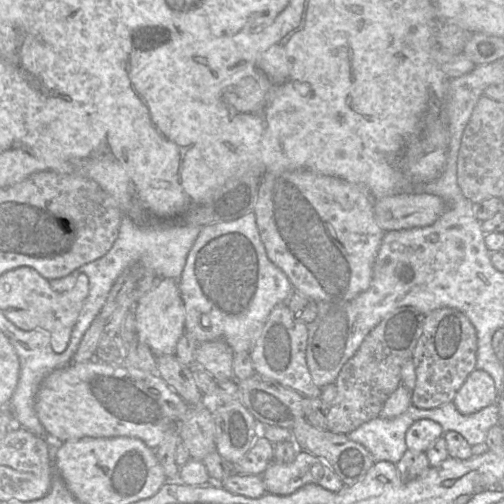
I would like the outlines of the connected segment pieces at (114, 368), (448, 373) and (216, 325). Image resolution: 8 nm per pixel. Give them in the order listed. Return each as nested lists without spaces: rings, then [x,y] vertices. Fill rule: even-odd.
[[[95,359],[52,371],[43,380],[35,401],[35,412],[51,441],[124,436],[138,438],[151,449],[162,443],[172,426],[178,425],[180,434],[180,423],[188,410],[189,405],[160,375]]]
[[[443,307],[427,314],[412,354],[416,368],[412,405],[431,409],[452,402],[467,377],[476,369],[477,341],[476,329],[463,312]]]
[[[254,212],[203,227],[188,253],[178,287],[185,307],[185,334],[198,344],[223,340],[235,354],[252,352],[270,312],[294,291],[286,274],[268,258]]]

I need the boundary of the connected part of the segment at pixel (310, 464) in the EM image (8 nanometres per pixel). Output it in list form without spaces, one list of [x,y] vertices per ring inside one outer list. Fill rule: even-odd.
[[[300,451],[291,463],[272,461],[262,479],[268,493],[282,496],[290,495],[310,483],[331,492],[338,492],[344,486],[323,460],[306,451]]]

